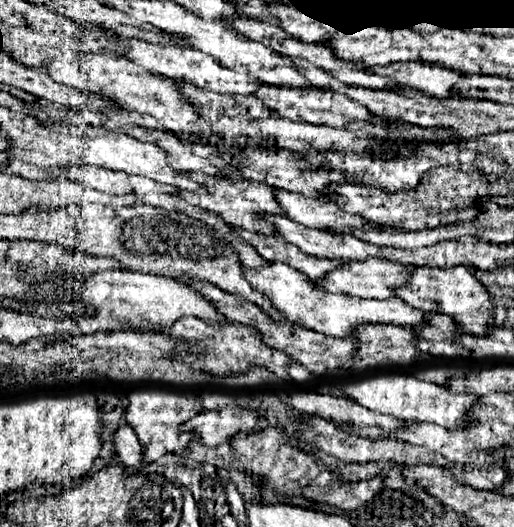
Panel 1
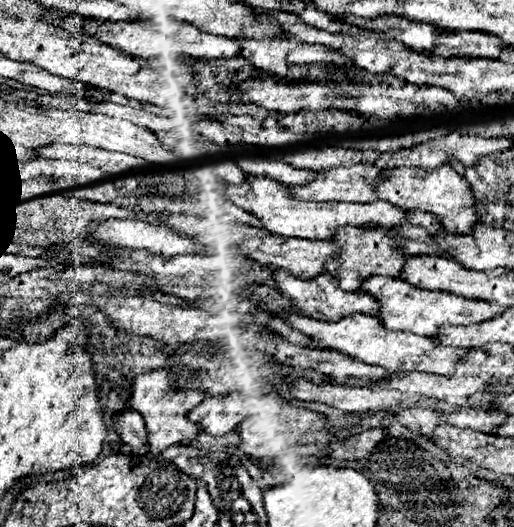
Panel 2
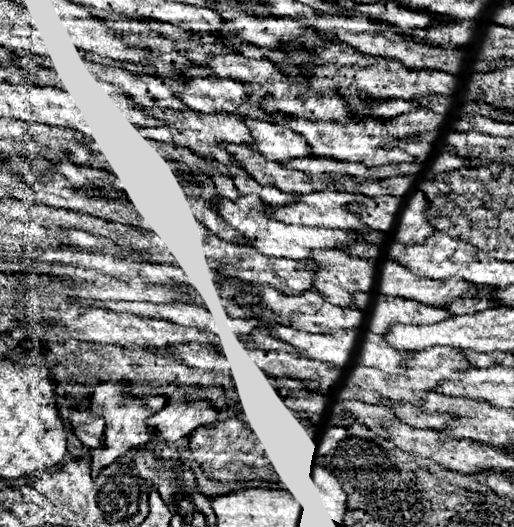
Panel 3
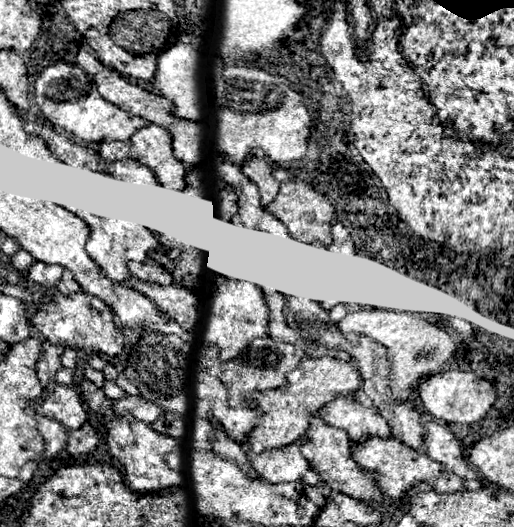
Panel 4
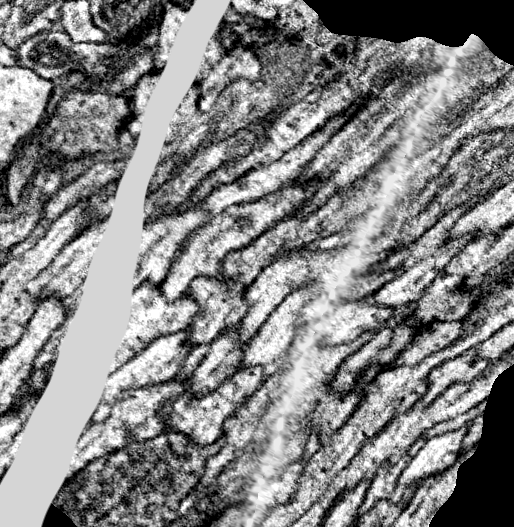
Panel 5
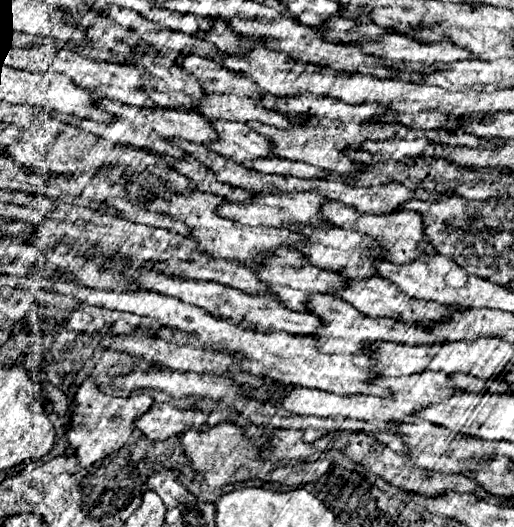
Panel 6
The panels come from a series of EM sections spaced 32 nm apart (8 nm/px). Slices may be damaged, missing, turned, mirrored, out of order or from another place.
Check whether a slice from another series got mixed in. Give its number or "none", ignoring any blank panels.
4

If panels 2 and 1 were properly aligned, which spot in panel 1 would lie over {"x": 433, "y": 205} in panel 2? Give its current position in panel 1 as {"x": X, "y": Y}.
{"x": 443, "y": 305}

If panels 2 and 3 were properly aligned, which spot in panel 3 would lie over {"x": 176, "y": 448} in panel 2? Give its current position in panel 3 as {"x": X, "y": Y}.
{"x": 134, "y": 449}

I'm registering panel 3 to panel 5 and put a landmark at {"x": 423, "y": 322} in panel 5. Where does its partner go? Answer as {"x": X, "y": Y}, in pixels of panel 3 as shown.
{"x": 229, "y": 88}

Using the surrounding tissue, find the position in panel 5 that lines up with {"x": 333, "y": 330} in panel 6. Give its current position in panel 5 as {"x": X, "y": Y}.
{"x": 160, "y": 298}

